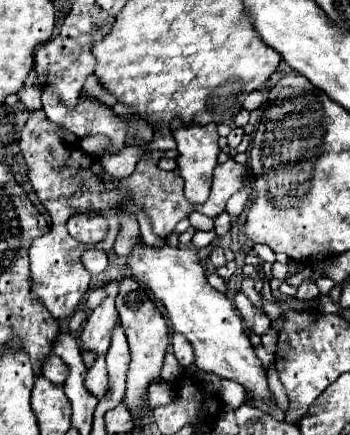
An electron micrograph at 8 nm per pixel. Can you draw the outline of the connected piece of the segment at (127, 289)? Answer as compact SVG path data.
M123 279L119 283L119 293L117 293L117 311L119 311L119 321L125 329L129 349L131 349L131 365L127 373L127 393L123 403L129 407L133 417L139 417L141 411L145 409L145 395L147 389L161 379L161 367L163 367L163 357L165 349L169 345L169 329L165 323L165 317L161 311L155 307L155 303L145 295L141 285L133 279Z

